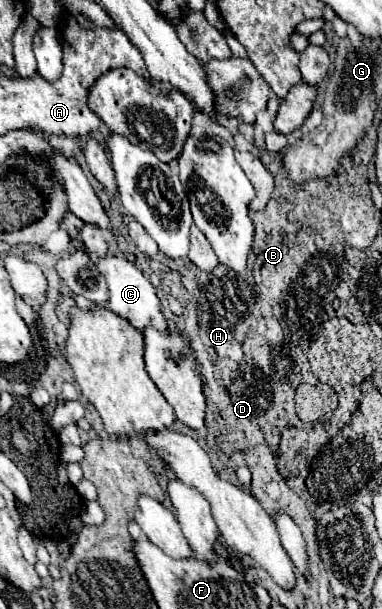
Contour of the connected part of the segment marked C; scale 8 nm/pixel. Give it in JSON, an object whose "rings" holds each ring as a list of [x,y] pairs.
{"rings":[[[106,255],[104,259],[94,259],[94,263],[108,283],[108,305],[106,307],[112,313],[120,315],[122,319],[128,319],[128,323],[136,327],[138,331],[144,331],[146,327],[156,327],[156,331],[168,333],[166,319],[160,311],[160,299],[156,297],[156,289],[136,265],[132,265],[130,261],[122,257],[112,257],[112,255]]]}

